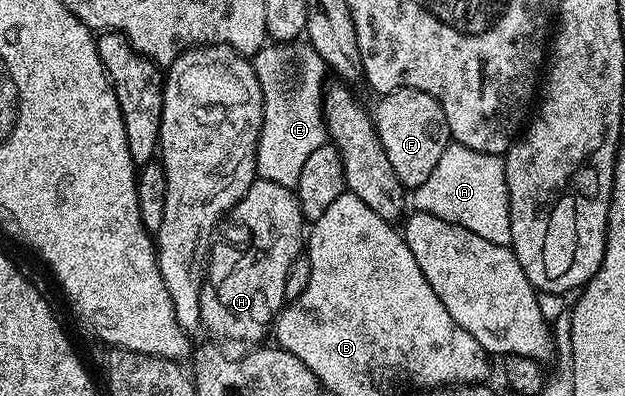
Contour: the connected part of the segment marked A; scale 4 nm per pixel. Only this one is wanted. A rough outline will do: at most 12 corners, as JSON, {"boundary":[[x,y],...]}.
{"boundary":[[456,141],[416,210],[511,244],[505,161]]}

